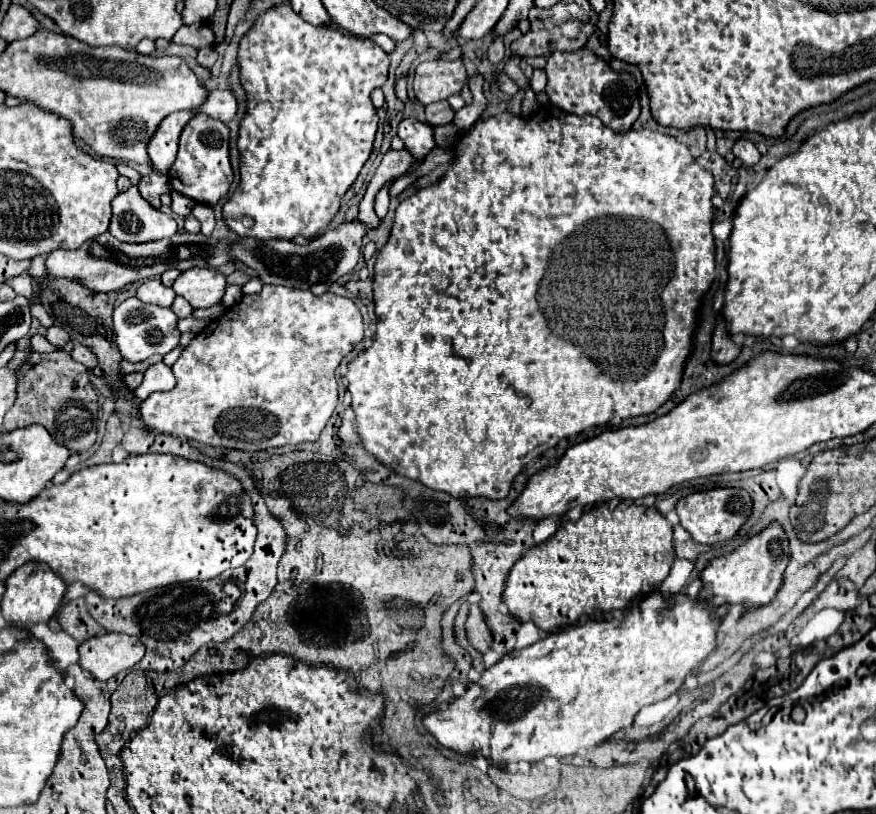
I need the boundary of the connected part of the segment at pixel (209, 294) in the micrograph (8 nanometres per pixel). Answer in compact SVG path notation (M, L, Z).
M189 268L173 282L173 290L193 308L211 308L225 294L225 276L213 268Z

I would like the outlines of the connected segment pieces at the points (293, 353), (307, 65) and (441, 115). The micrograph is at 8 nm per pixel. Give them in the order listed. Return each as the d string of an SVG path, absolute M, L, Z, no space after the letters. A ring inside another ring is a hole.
M263 286L259 294L243 296L241 302L237 302L233 308L229 308L219 320L209 322L195 338L193 342L181 352L179 360L173 364L173 374L177 378L177 384L173 390L167 392L153 392L147 400L139 404L139 420L145 432L157 432L157 434L169 434L177 436L181 440L197 440L201 444L209 446L227 446L237 450L265 450L273 446L285 446L285 444L299 444L299 442L313 442L319 438L321 430L325 428L327 420L331 418L335 406L337 406L337 378L335 370L341 364L341 360L363 340L363 318L359 314L359 308L353 304L353 300L335 296L331 292L325 292L323 296L313 296L311 292L293 292L291 288L273 288Z
M283 2L279 6L269 8L265 14L261 14L255 20L255 24L251 26L251 30L241 38L239 52L237 52L237 66L239 66L239 82L247 94L247 110L239 124L239 140L237 140L239 158L241 158L241 182L239 182L235 194L223 204L225 224L239 236L253 236L253 238L261 238L261 240L271 240L271 238L293 240L297 234L313 238L319 232L323 232L329 226L329 222L333 220L333 216L339 212L343 194L355 182L363 164L367 162L369 154L372 153L377 133L377 109L373 106L369 94L387 82L389 56L373 40L351 38L351 36L341 34L333 26L313 26L313 24L305 22L301 16L297 16L293 12L291 2Z
M441 102L441 104L431 104L431 106L425 106L425 116L427 116L427 122L431 126L445 126L445 124L451 124L453 120L453 110L447 102Z

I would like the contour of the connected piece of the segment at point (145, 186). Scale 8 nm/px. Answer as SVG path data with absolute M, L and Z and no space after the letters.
M147 174L147 176L143 176L141 182L139 182L139 192L141 192L141 196L143 196L149 204L153 204L155 208L161 208L159 196L165 194L165 192L169 192L169 190L171 190L171 184L169 184L167 176Z

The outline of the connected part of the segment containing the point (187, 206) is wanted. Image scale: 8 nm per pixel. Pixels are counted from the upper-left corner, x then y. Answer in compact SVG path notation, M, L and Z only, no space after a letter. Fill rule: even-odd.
M175 190L171 192L171 198L173 198L171 208L173 208L173 212L175 212L177 216L187 216L187 214L191 212L191 208L195 206L195 200L191 200L191 198L175 192Z

